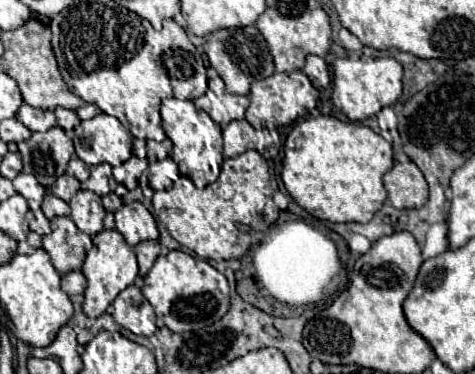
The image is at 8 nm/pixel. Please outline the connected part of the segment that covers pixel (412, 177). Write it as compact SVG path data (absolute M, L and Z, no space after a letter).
M397 162L383 176L383 184L395 208L421 208L427 202L427 182L413 162Z

